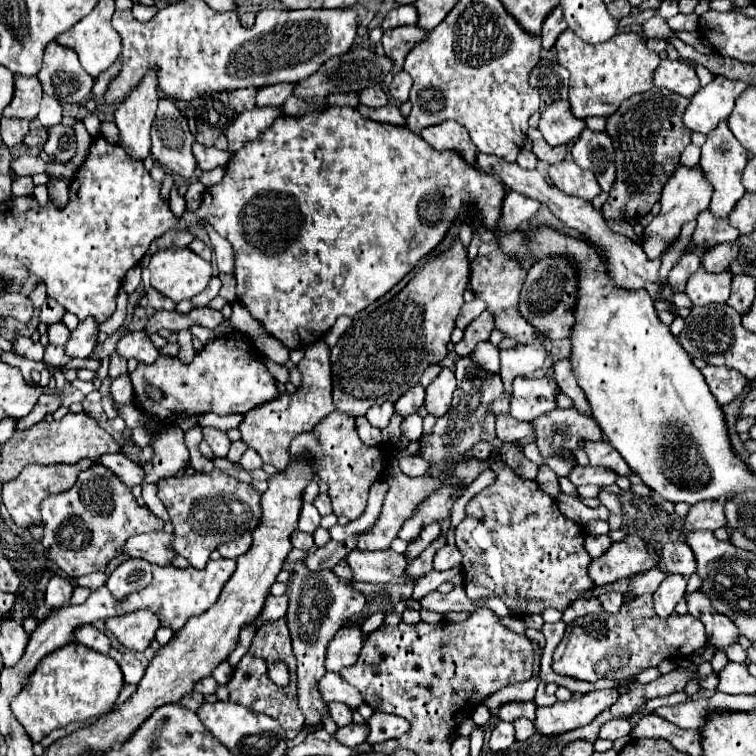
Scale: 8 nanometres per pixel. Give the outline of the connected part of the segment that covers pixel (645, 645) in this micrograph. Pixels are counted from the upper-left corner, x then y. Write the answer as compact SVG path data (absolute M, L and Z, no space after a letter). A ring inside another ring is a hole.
M639 595L635 601L623 603L621 611L615 615L585 615L567 625L565 637L553 653L553 671L591 683L599 679L611 679L615 683L621 683L625 679L637 677L649 667L657 667L663 659L677 657L681 647L685 647L685 657L689 657L705 645L707 635L699 619L689 613L673 613L667 619L661 619L653 611L651 595Z

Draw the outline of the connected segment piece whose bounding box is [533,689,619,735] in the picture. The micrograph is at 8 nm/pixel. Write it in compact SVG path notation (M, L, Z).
M617 689L591 691L577 695L565 703L553 703L549 707L537 707L537 717L533 721L535 733L539 735L561 735L571 729L585 727L603 709L609 709L619 697Z

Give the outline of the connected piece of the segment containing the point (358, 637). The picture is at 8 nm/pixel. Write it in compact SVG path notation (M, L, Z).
M345 625L335 633L335 639L331 639L331 645L327 645L327 659L325 667L327 671L339 671L341 667L353 665L361 653L363 647L363 633L357 625Z

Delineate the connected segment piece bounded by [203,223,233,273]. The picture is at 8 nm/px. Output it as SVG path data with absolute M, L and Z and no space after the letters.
M203 223L203 229L207 231L207 235L209 235L211 243L213 243L217 269L223 271L223 273L233 273L233 247L209 223Z

